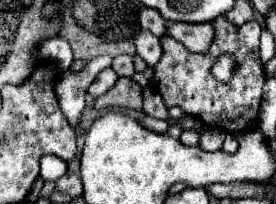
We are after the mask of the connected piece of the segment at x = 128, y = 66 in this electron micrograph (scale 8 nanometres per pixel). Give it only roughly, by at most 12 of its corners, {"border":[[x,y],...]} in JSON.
{"border":[[116,56],[112,68],[118,76],[134,76],[134,58]]}

